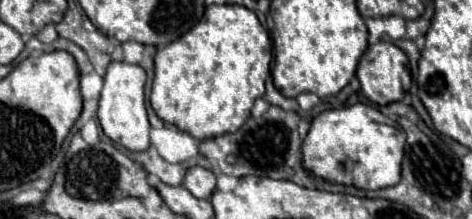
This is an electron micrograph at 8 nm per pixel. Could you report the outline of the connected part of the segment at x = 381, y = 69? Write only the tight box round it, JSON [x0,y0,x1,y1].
[357,41,412,105]

